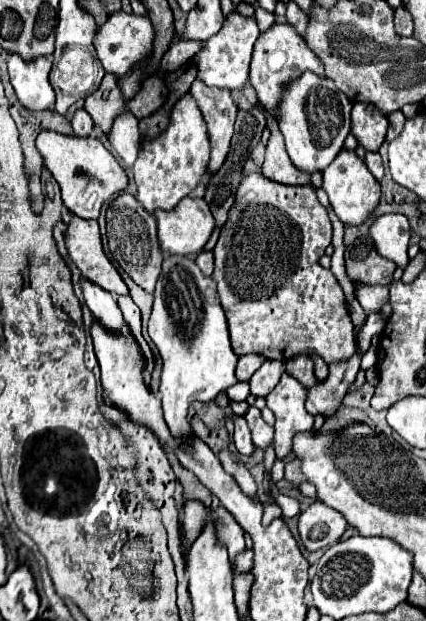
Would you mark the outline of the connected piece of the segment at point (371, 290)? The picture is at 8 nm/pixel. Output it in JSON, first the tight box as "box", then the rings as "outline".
{"box":[354,283,388,313],"outline":[[[354,283],[354,293],[366,313],[378,311],[388,301],[388,287],[386,285],[364,285]]]}

